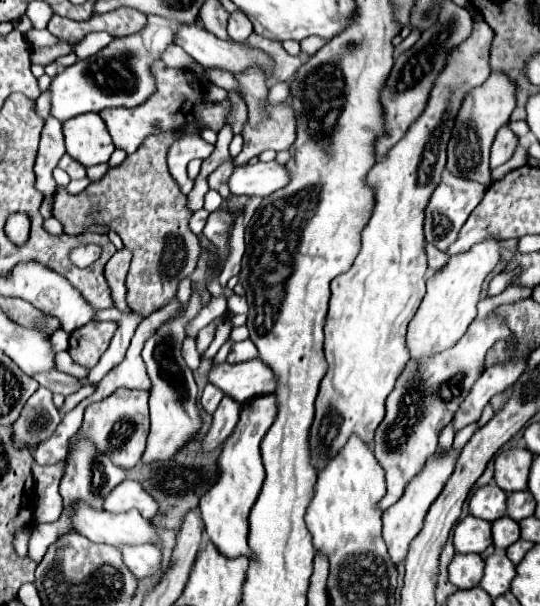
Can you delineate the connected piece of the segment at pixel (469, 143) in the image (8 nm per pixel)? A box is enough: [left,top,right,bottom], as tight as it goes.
[447,71,515,185]

